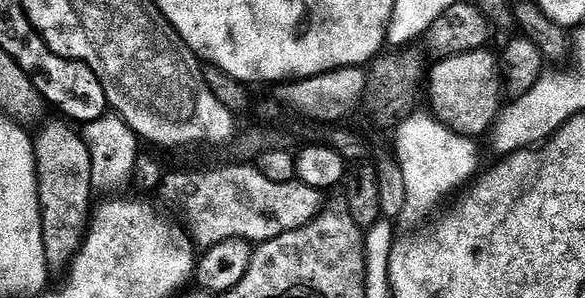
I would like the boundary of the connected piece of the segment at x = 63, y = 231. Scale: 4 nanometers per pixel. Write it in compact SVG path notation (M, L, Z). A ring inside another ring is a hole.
M61 122L63 123L43 124L41 132L35 135L32 142L33 156L37 159L37 192L41 202L41 224L45 234L45 249L50 256L66 255L69 257L76 252L82 240L83 224L91 211L89 193L94 192L94 187L92 185L92 159L82 139L82 132L68 122Z

